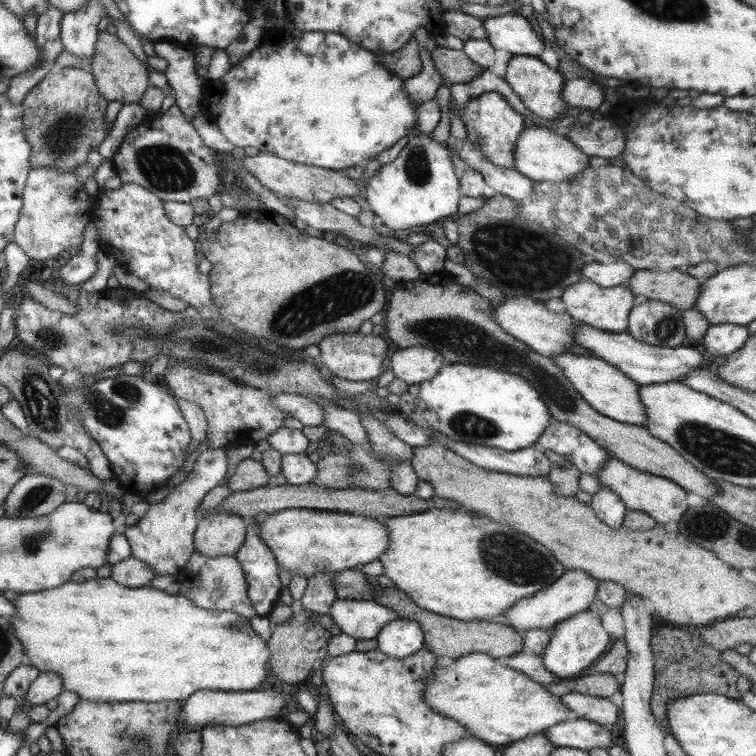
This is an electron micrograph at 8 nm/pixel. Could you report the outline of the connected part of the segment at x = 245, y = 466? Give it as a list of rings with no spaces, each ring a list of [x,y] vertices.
[[[246,458],[236,465],[225,486],[232,492],[245,492],[271,483],[265,467],[259,461]]]

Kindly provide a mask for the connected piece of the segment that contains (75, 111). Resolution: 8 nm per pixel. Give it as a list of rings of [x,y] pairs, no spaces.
[[[74,67],[53,69],[41,79],[25,97],[22,116],[27,135],[32,148],[32,168],[51,167],[58,172],[71,172],[77,166],[86,163],[86,156],[91,149],[98,147],[107,136],[104,114],[108,99],[104,99],[97,91],[96,82],[90,72]]]

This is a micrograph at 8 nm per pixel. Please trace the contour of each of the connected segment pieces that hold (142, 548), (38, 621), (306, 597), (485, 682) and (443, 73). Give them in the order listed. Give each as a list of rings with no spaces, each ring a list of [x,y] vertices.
[[[217,447],[215,449],[205,449],[201,454],[197,454],[197,458],[193,460],[191,472],[187,473],[185,479],[169,490],[169,494],[158,501],[152,501],[145,513],[138,518],[137,522],[128,526],[122,535],[127,539],[131,551],[130,556],[137,560],[145,562],[153,569],[153,573],[162,575],[170,574],[175,576],[177,570],[183,569],[188,564],[189,557],[195,552],[193,546],[193,534],[196,530],[197,522],[201,517],[197,516],[197,504],[200,504],[205,494],[209,490],[221,483],[227,474],[227,459],[225,458],[228,448]]]
[[[111,577],[99,578],[85,582],[64,582],[63,585],[41,592],[29,592],[18,594],[13,600],[17,607],[17,614],[11,616],[11,623],[16,635],[24,644],[27,660],[25,663],[37,666],[41,672],[55,672],[62,683],[62,690],[69,690],[75,693],[79,700],[87,700],[96,703],[117,703],[117,702],[161,702],[177,701],[183,702],[189,694],[196,693],[195,690],[229,690],[229,692],[241,692],[257,690],[261,682],[270,674],[267,668],[270,651],[265,642],[253,632],[248,624],[248,618],[239,616],[233,611],[212,611],[199,608],[183,594],[168,594],[153,587],[128,587],[121,586],[113,581]]]
[[[323,571],[307,579],[307,586],[299,602],[303,609],[315,613],[327,614],[336,600],[335,589],[333,589],[333,571]]]
[[[485,653],[467,654],[443,669],[433,669],[423,688],[422,700],[433,712],[461,723],[471,736],[494,746],[510,744],[544,732],[570,718],[568,706],[521,672]]]
[[[436,46],[430,52],[430,58],[441,80],[449,80],[451,84],[467,84],[485,69],[474,63],[463,50]]]

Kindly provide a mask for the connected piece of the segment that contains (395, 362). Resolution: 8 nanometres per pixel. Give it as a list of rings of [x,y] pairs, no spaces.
[[[415,345],[404,349],[395,349],[389,365],[395,378],[407,385],[419,384],[431,380],[443,366],[443,355],[439,351]]]

